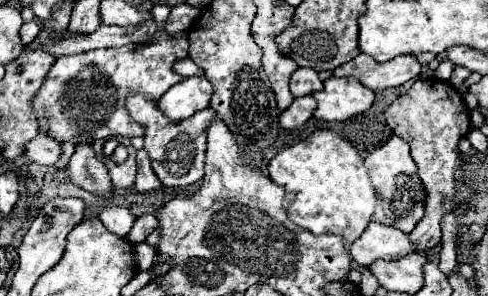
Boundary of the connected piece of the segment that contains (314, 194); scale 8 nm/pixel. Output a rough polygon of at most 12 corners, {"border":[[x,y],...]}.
{"border":[[332,130],[268,166],[290,220],[358,240],[374,214],[360,152]]}

